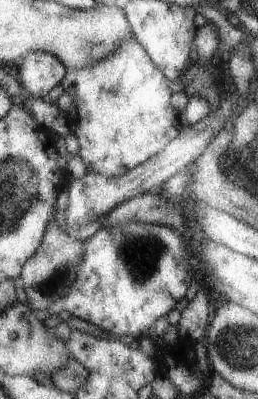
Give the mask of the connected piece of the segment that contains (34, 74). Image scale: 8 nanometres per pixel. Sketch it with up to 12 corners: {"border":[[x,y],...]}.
{"border":[[29,53],[17,82],[29,101],[46,99],[66,67],[54,55]]}

